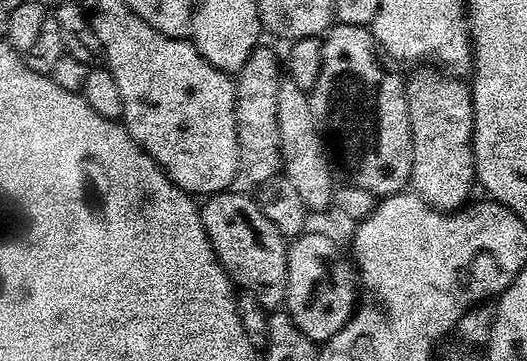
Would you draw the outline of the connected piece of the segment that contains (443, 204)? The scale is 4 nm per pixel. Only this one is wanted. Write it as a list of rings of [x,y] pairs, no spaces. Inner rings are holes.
[[[419,67],[412,77],[406,78],[405,84],[407,87],[407,106],[409,107],[409,131],[413,139],[413,167],[411,168],[410,184],[413,186],[414,192],[420,197],[424,197],[434,209],[442,209],[444,211],[454,211],[462,209],[464,205],[472,200],[471,192],[477,189],[475,180],[475,152],[471,146],[473,139],[473,103],[471,102],[471,91],[466,84],[463,85],[458,76],[452,75],[450,72],[444,71],[439,67]]]

